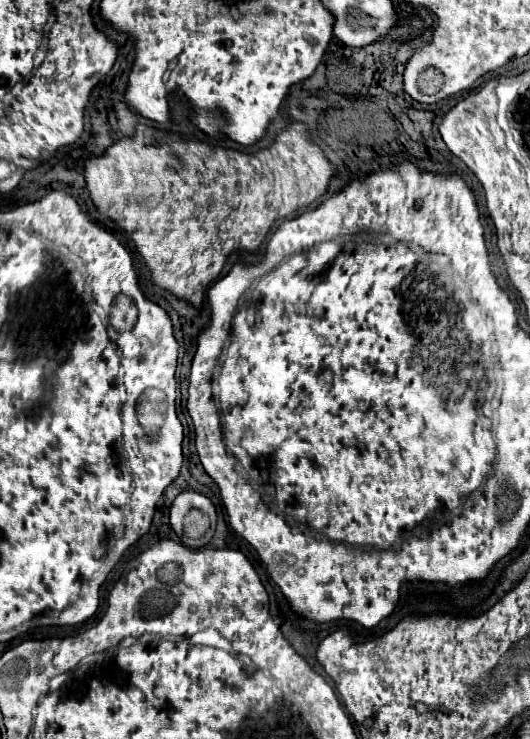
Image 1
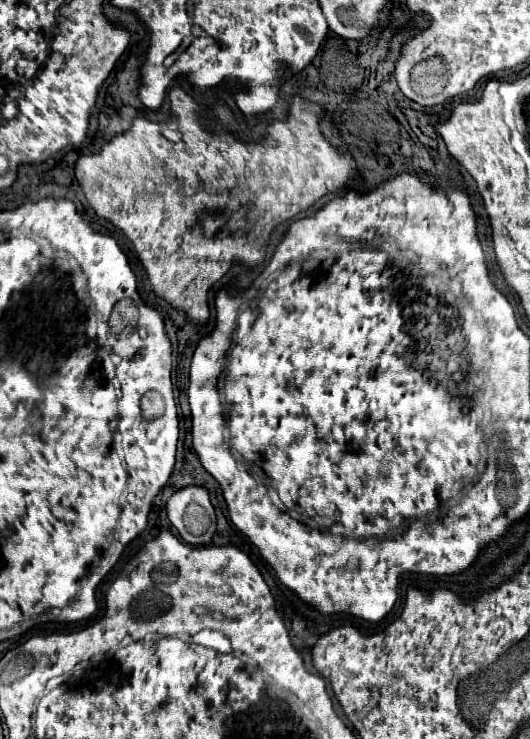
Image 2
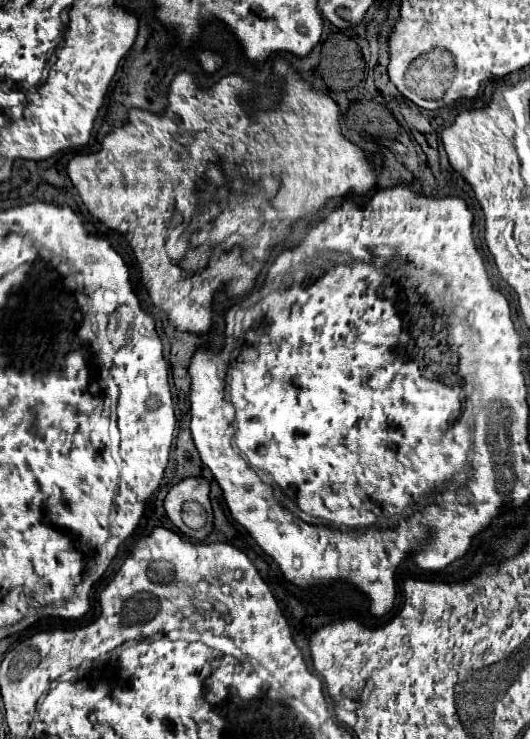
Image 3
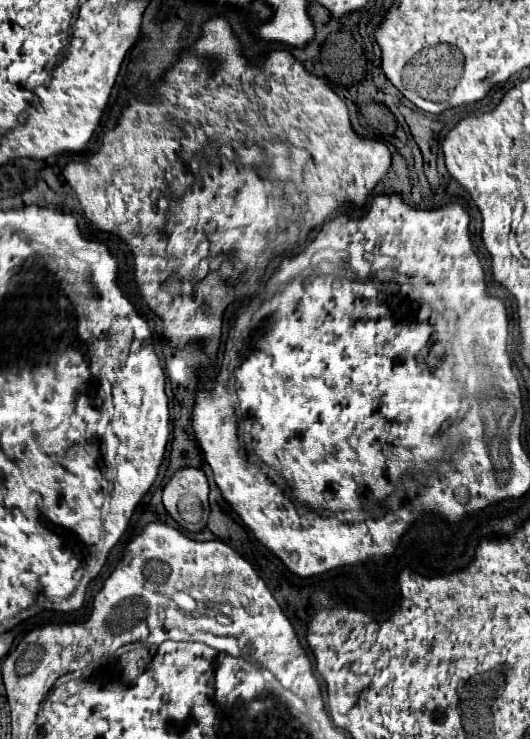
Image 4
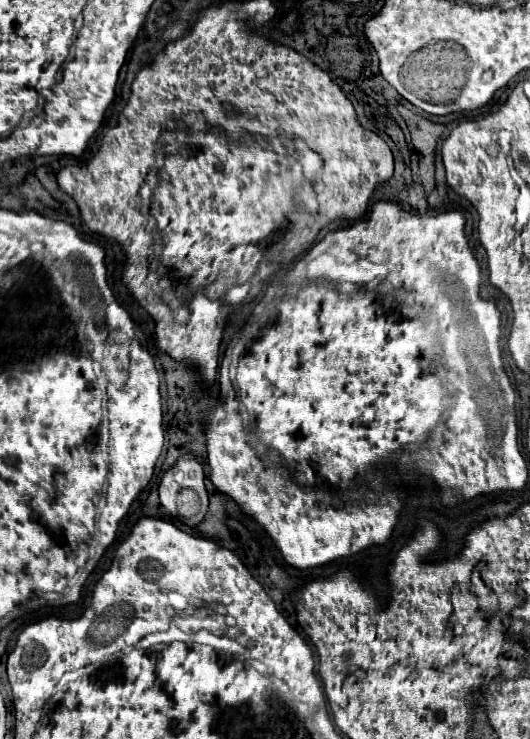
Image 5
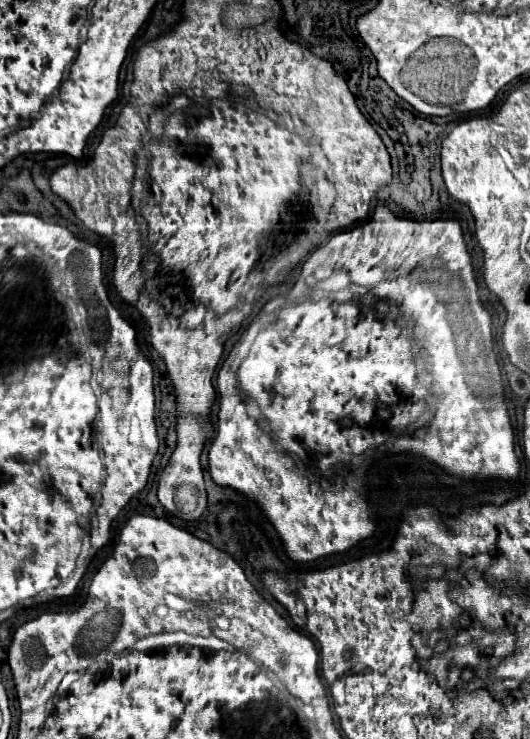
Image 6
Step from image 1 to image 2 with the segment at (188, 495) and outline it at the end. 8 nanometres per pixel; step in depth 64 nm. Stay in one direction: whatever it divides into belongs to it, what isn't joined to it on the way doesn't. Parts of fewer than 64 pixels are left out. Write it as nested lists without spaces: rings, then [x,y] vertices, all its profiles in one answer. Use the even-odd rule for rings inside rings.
[[[184,486],[176,490],[168,504],[168,518],[178,528],[180,536],[190,544],[208,544],[212,538],[212,532],[216,532],[216,516],[214,508],[208,498],[208,490],[202,486]],[[184,516],[206,516],[206,532],[200,536],[194,536],[184,526]]]

